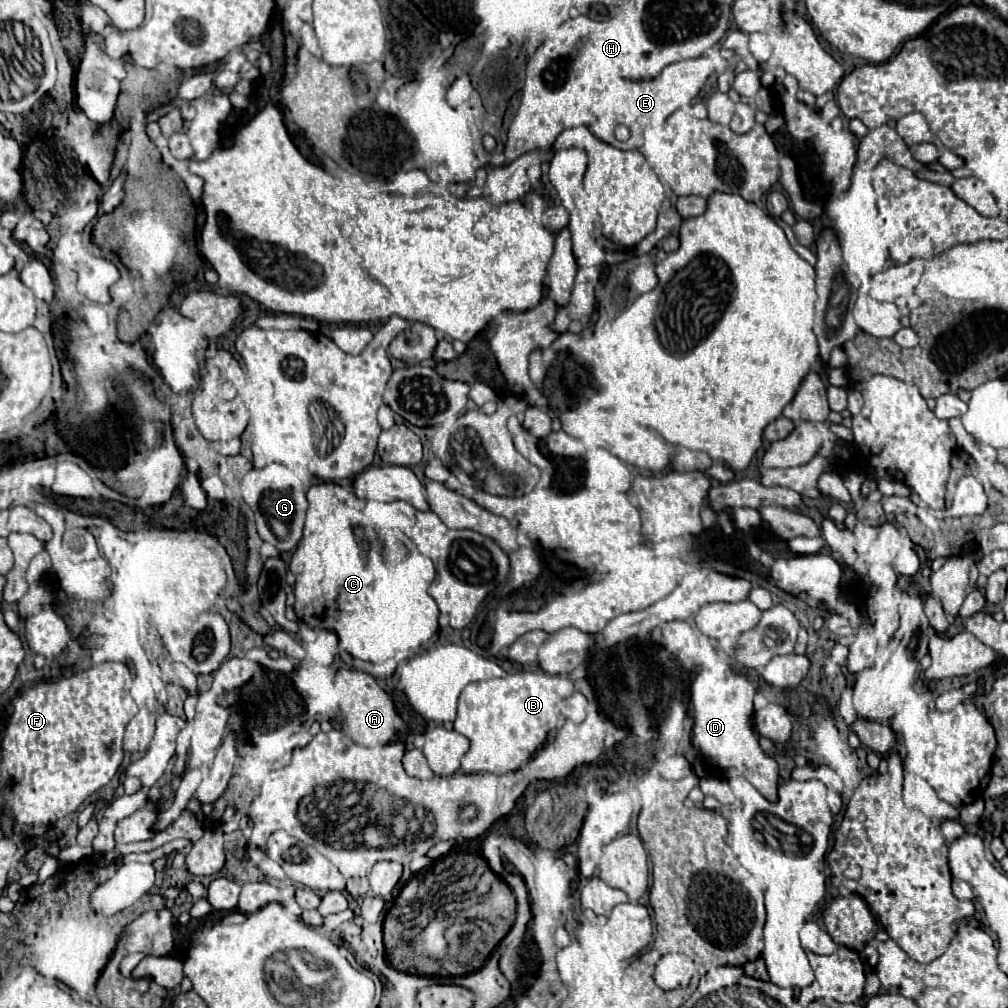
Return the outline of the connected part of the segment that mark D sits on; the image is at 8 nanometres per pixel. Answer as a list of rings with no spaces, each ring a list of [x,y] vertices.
[[[703,669],[695,683],[693,683],[693,695],[691,703],[695,707],[695,725],[693,725],[693,745],[713,761],[731,761],[731,759],[743,759],[747,769],[747,779],[755,789],[769,801],[777,801],[777,785],[779,781],[779,765],[775,759],[767,757],[759,745],[759,737],[751,727],[751,715],[753,715],[753,697],[755,697],[755,685],[739,673],[723,675],[723,679],[717,681],[717,673]]]

